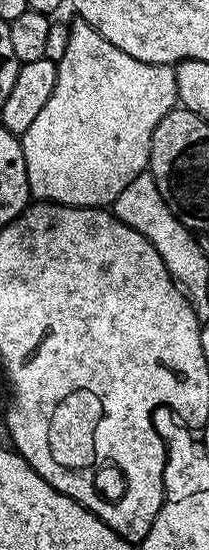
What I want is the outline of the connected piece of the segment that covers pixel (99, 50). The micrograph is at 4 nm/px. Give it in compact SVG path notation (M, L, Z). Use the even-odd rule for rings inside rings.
M82 20L70 23L68 29L68 44L65 46L64 55L57 62L57 84L53 88L53 96L45 100L45 108L41 108L39 115L34 118L32 126L21 136L23 155L25 156L25 172L29 176L29 188L32 199L39 202L49 202L56 206L89 206L92 208L107 208L125 192L125 188L133 181L133 176L144 173L151 161L151 137L153 128L161 124L161 120L169 111L176 109L179 100L177 80L175 79L174 65L149 64L129 56L129 52L121 52L117 44L109 44L101 32L97 32Z

